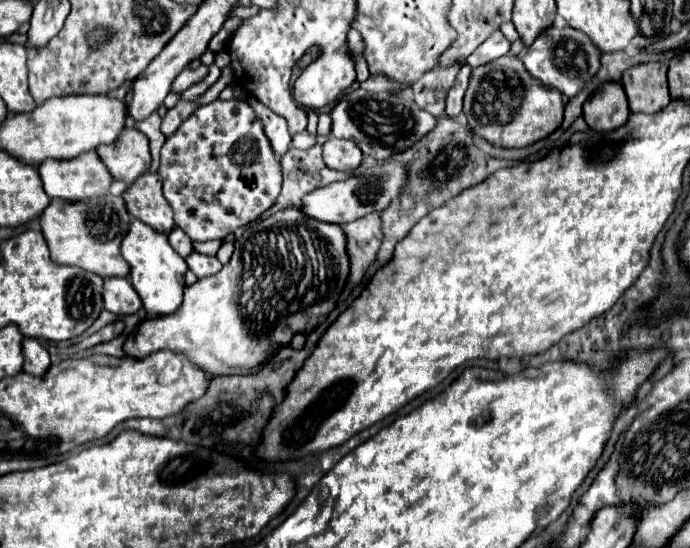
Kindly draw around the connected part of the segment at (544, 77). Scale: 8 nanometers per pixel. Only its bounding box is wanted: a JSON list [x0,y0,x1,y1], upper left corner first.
[524,27,600,99]

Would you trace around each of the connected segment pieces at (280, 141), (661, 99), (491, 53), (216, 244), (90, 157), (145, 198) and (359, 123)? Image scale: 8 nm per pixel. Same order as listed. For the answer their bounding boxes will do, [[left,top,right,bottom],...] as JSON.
[[246,97,292,157],[622,61,672,113],[468,33,510,67],[194,239,224,255],[38,151,114,201],[124,173,174,233],[330,89,436,161]]

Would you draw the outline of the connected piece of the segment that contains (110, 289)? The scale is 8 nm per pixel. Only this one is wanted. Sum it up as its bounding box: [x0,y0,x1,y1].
[104,277,142,315]

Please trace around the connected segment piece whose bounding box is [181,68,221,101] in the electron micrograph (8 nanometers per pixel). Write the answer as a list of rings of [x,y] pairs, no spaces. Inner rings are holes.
[[[218,68],[216,72],[210,72],[210,74],[205,78],[204,81],[200,81],[200,83],[196,83],[195,85],[188,88],[181,94],[181,99],[187,101],[194,101],[197,99],[202,93],[204,93],[208,88],[210,88],[215,81],[218,80],[221,74],[221,70]]]

